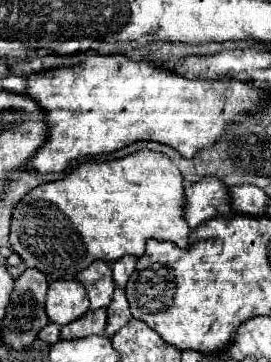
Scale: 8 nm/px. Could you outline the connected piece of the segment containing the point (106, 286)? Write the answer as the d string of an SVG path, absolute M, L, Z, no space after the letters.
M94 262L90 268L80 272L76 278L86 288L90 302L92 302L90 306L92 310L108 306L112 302L112 292L116 284L112 280L112 268L106 262Z

